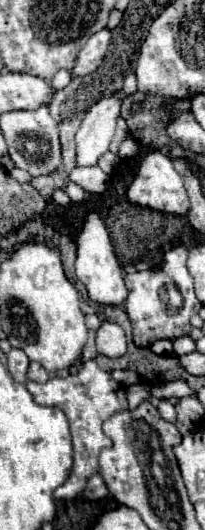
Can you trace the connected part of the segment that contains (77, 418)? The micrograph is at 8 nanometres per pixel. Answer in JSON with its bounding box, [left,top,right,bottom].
[26,360,128,500]

